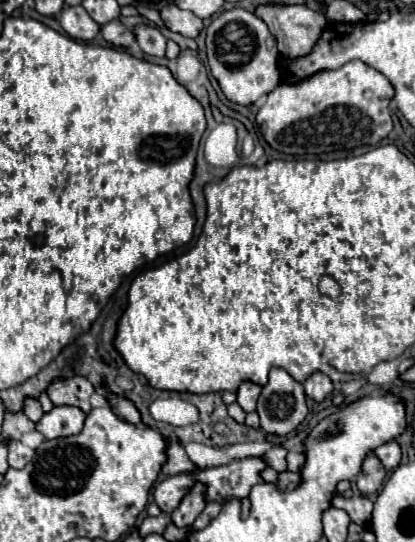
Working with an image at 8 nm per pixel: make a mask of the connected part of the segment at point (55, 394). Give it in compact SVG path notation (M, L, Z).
M72 377L68 381L54 381L48 389L48 395L54 405L70 405L70 407L82 407L84 413L88 413L92 407L88 403L90 395L94 393L94 387L84 377Z

